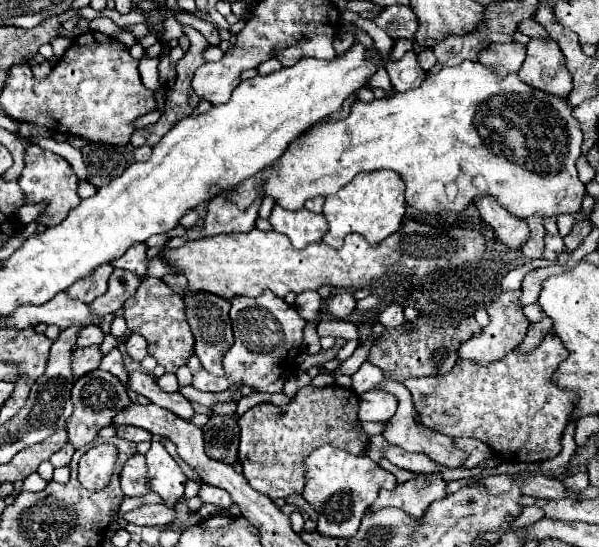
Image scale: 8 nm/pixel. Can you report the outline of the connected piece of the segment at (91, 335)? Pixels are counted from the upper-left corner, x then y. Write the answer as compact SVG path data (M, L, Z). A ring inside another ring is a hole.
M87 325L79 331L77 337L77 347L91 347L91 345L101 345L103 343L103 331L95 325Z

